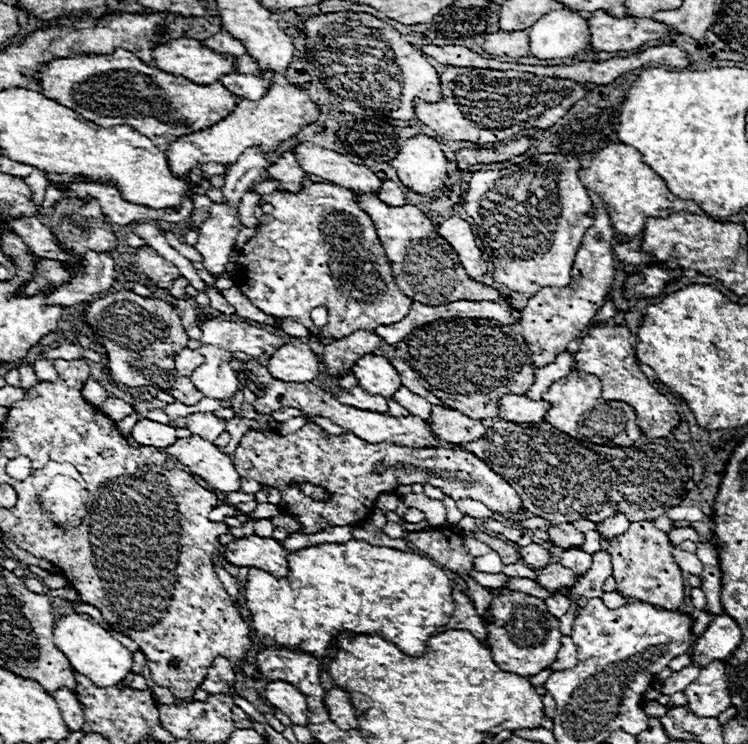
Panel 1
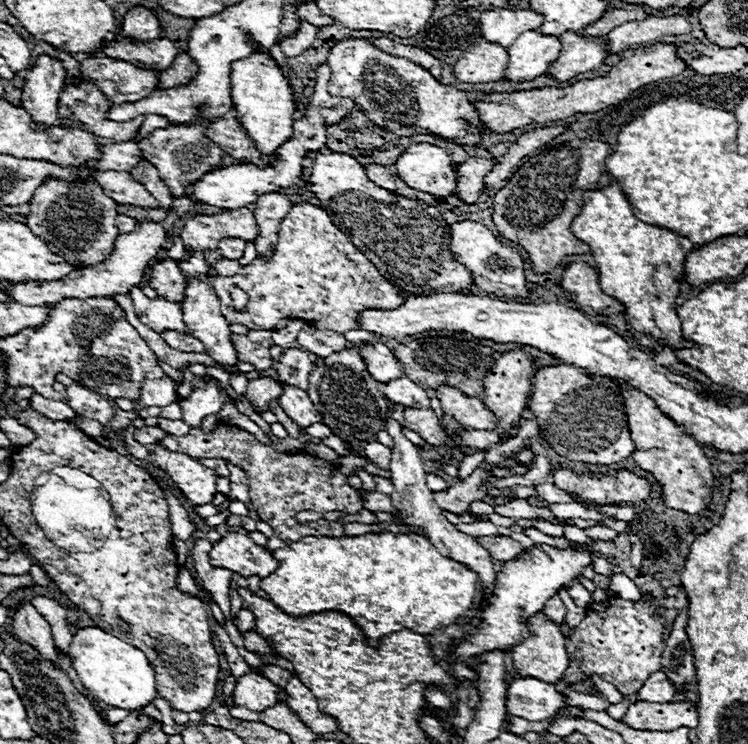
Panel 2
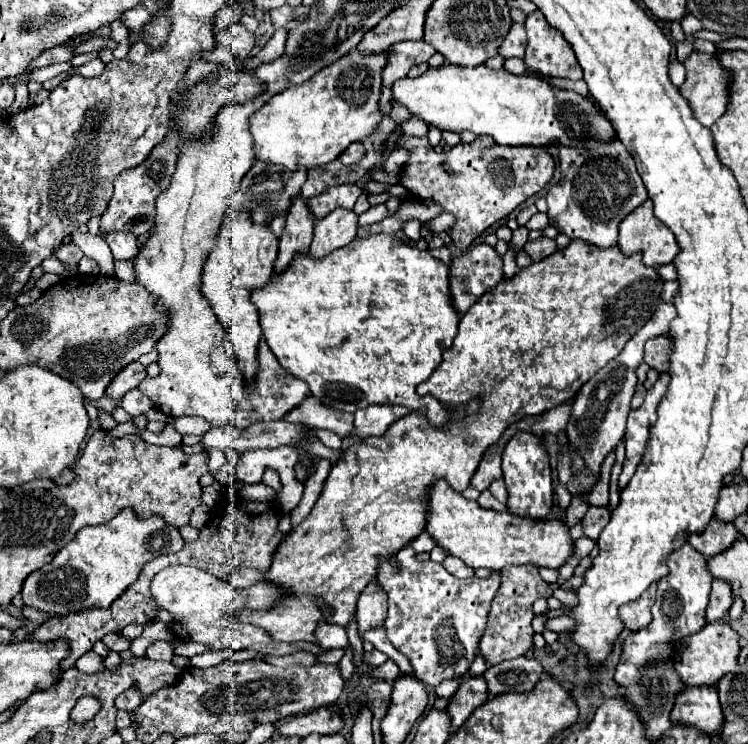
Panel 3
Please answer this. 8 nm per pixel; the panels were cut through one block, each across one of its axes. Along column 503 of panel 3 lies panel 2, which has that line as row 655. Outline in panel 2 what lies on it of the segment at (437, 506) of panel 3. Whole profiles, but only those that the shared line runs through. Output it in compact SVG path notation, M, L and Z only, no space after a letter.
M542 612L534 614L530 620L530 636L516 644L512 648L512 660L514 660L514 666L518 670L520 676L530 676L530 678L538 678L538 680L544 680L544 682L558 682L562 678L562 674L566 672L570 660L568 660L568 652L566 652L566 646L564 646L564 636L560 632L560 628L550 622Z

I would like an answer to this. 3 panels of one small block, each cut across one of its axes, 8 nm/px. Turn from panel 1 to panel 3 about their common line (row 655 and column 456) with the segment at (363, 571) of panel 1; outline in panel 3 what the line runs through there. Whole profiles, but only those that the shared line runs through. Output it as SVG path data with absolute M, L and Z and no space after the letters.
M372 234L372 236L366 236L366 238L354 238L348 246L338 248L336 252L328 254L322 260L312 260L308 254L298 256L296 262L292 262L282 276L274 276L264 288L254 290L252 292L252 302L258 306L258 312L260 312L260 326L262 326L262 332L264 332L264 340L268 342L270 350L274 352L274 356L282 364L282 368L286 368L292 376L304 380L308 384L310 392L320 402L324 402L328 406L336 406L336 408L340 408L344 412L356 412L358 408L364 408L364 406L370 406L370 404L398 404L398 406L406 406L410 410L424 408L426 410L426 420L430 424L434 424L436 428L440 428L440 426L444 426L448 422L456 422L460 418L466 418L468 414L474 414L474 410L480 406L480 398L474 398L474 402L470 402L470 404L464 404L464 406L458 406L458 408L446 408L436 398L420 396L416 392L416 386L420 382L424 382L432 374L432 370L436 370L436 366L442 361L443 349L448 349L452 346L457 334L460 314L456 312L456 308L452 304L450 266L446 262L442 262L442 260L432 258L426 250L418 250L416 246L400 242L396 236Z

